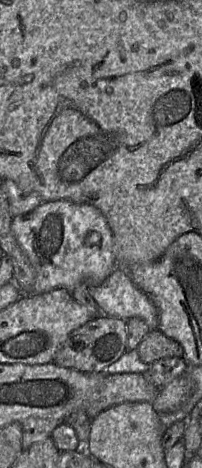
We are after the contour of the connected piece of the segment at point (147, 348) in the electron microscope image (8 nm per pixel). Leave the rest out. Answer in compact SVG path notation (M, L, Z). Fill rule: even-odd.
M151 329L140 342L137 350L140 359L149 365L162 358L183 358L184 355L182 346L158 329Z

